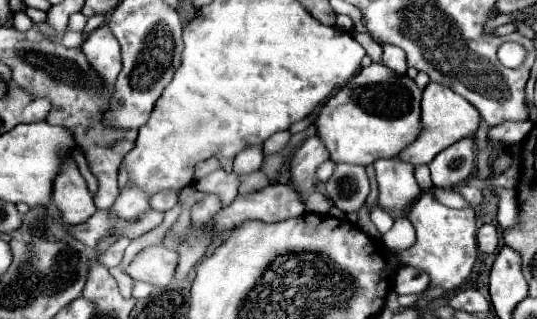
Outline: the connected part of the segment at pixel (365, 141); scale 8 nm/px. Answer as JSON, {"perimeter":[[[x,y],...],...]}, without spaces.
{"perimeter":[[[383,63],[363,67],[349,85],[341,87],[321,109],[315,125],[331,149],[331,161],[371,165],[379,157],[397,157],[421,133],[423,89],[407,75],[397,75]]]}

